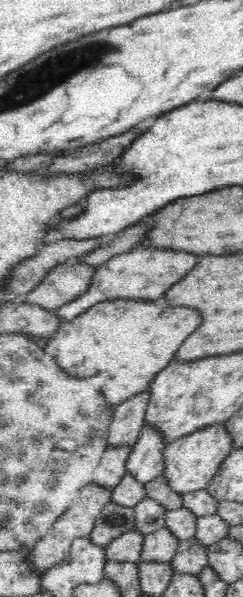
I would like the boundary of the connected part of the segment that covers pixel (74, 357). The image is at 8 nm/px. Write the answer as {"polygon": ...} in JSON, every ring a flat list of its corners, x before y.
{"polygon":[[114,299,102,301,92,305,86,312,72,320,63,322,50,337,44,349,45,353,57,359,57,364,61,369,65,369,71,375,81,377,83,373,93,375,93,373,109,371,111,379,107,379,103,389,115,391,115,401,109,399,109,404,115,407,135,394,147,390,155,379,155,375,172,362,175,351,201,325,201,321,203,321,203,315,199,313,199,309,169,307,167,302,161,300]]}

